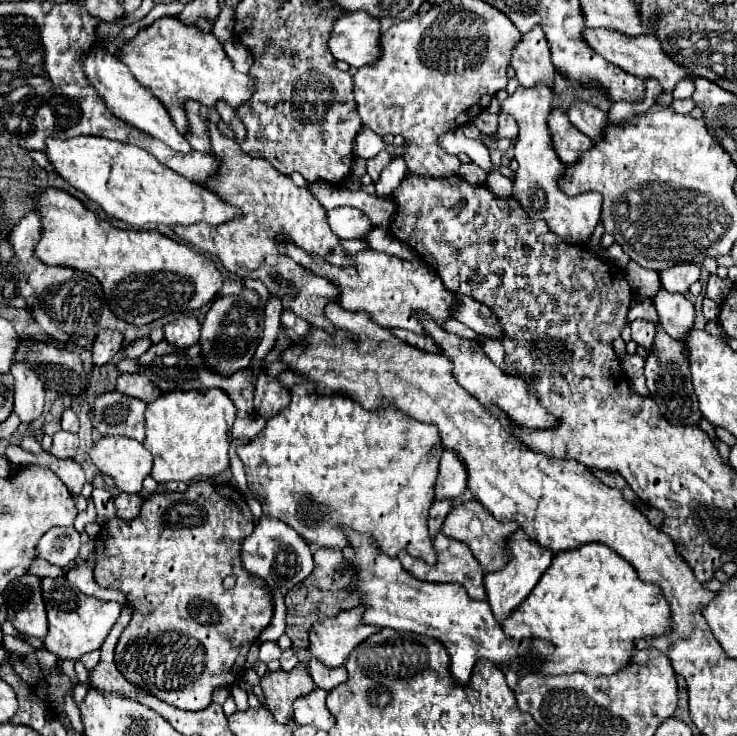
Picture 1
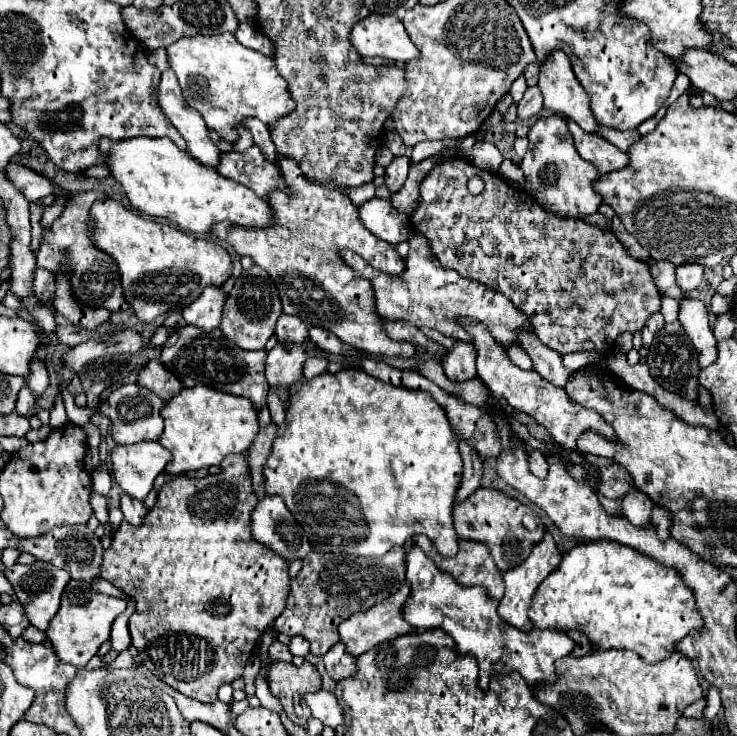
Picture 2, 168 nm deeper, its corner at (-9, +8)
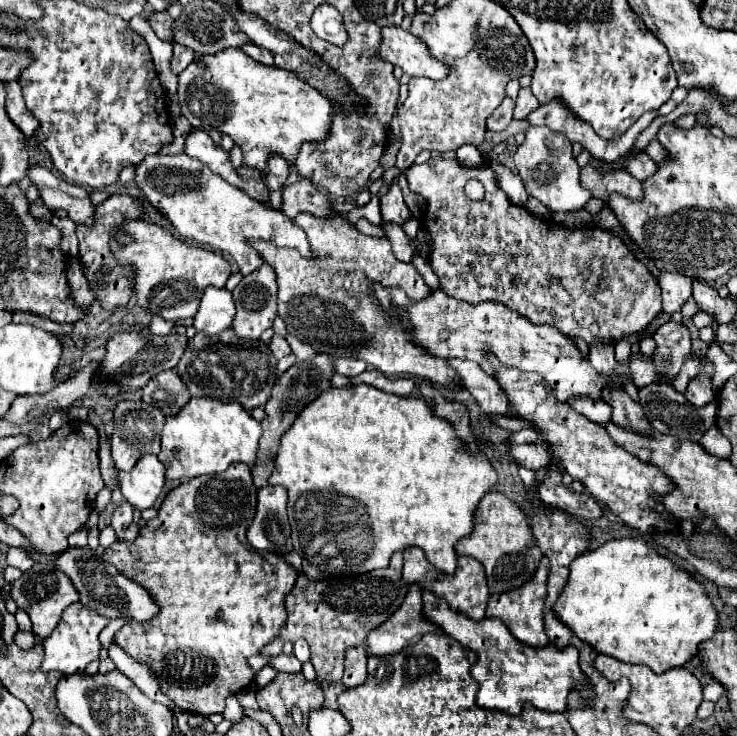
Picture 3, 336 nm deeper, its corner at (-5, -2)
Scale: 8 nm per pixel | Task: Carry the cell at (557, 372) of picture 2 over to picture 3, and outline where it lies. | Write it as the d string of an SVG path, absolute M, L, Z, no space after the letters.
M571 397L567 401L567 405L571 405L575 411L579 411L581 415L585 415L587 419L605 425L611 419L611 407L605 401L595 401L595 399L587 399L587 397Z

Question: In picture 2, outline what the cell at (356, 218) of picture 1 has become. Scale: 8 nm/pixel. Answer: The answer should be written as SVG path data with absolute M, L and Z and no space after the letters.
M373 197L359 207L359 217L375 237L381 237L391 245L407 241L407 217L403 217L403 213L397 213L391 201Z

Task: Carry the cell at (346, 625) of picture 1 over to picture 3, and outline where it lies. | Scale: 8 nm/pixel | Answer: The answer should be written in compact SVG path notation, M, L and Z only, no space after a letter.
M413 583L403 605L375 631L369 633L371 655L395 655L409 645L415 645L425 633L439 631L431 621L421 615L421 587Z

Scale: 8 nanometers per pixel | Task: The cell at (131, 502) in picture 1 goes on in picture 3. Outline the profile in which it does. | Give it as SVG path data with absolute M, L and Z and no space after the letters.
M123 501L123 503L115 509L111 527L115 529L119 541L135 541L135 539L137 539L137 535L139 535L139 525L137 525L135 519L133 519L133 507L131 507L127 501Z

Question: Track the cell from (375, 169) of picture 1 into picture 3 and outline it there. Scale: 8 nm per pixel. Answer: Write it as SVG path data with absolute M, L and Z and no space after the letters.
M393 183L387 191L387 195L381 197L381 215L383 215L383 221L399 223L399 225L403 223L403 219L411 217L411 211L403 201L403 195L401 195L401 189L397 187L397 183Z

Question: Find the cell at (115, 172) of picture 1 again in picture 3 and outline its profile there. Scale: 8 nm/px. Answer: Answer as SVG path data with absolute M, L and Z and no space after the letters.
M185 153L145 155L135 167L135 185L143 191L145 201L161 217L169 219L181 237L229 253L243 275L263 265L255 249L249 245L249 239L271 241L277 247L295 247L301 255L311 255L303 229L293 225L289 217L251 199L245 191L239 191L239 187L231 187L227 181L219 179L219 175L211 173L205 163L199 163Z

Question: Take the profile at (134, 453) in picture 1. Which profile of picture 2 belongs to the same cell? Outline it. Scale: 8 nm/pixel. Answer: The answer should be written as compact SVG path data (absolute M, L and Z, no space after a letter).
M157 441L121 445L111 453L111 467L119 487L131 497L143 501L153 489L153 481L171 461L171 453Z

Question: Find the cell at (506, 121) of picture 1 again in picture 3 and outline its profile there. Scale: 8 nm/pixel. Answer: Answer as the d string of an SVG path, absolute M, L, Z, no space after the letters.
M529 87L521 89L521 91L519 91L519 97L517 97L517 101L515 101L515 119L527 119L527 115L529 115L531 111L535 111L539 105L541 105L541 103L535 99L535 95L531 93Z

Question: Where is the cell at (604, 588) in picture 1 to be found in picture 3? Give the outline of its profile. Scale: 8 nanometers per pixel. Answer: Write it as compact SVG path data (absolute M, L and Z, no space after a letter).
M611 539L595 551L581 553L569 567L569 579L561 591L553 613L579 639L587 641L599 653L625 663L647 665L655 673L685 665L693 659L697 645L713 637L717 629L717 613L699 581L661 557L643 539Z

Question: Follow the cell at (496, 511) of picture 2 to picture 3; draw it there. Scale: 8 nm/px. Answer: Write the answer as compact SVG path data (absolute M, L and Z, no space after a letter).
M487 493L475 511L475 527L469 535L461 537L457 541L457 555L471 555L479 559L479 563L487 571L487 583L491 593L511 591L515 587L521 587L539 565L543 553L537 547L537 539L531 533L531 525L527 521L527 515L503 493Z

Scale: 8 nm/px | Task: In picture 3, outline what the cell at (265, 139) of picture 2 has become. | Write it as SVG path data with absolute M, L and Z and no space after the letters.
M271 155L267 159L267 175L263 177L267 187L269 187L269 193L271 193L271 205L275 209L279 209L279 203L281 203L281 191L285 187L285 179L289 175L289 165L283 157L279 155Z

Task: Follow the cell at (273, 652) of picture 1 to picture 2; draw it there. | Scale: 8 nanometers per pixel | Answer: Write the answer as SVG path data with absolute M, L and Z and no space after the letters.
M273 641L273 645L269 647L269 655L271 655L273 661L287 661L289 663L293 659L289 647L283 645L283 643L279 643L279 641Z

